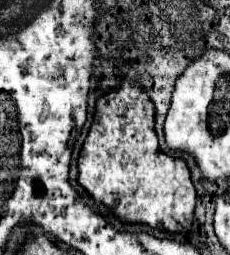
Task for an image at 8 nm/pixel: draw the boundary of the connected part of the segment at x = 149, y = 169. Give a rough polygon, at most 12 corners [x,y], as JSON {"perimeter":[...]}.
{"perimeter":[[98,100],[78,184],[122,222],[188,232],[196,190],[154,104]]}

